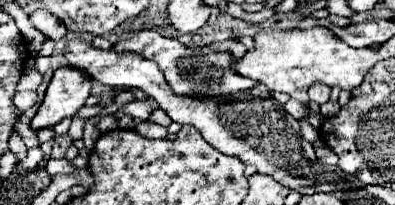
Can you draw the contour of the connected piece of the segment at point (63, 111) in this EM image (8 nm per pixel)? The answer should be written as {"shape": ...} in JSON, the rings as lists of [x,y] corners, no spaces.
{"shape":[[[63,65],[53,73],[45,99],[31,119],[31,129],[41,131],[57,125],[65,117],[73,117],[91,93],[91,79],[71,65]]]}

